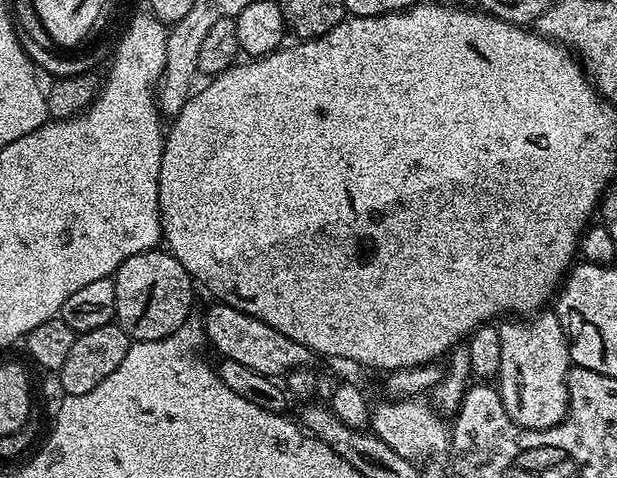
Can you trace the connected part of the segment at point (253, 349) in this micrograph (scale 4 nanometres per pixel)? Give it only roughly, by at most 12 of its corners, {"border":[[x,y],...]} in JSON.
{"border":[[224,304],[203,334],[218,355],[274,380],[318,355]]}

